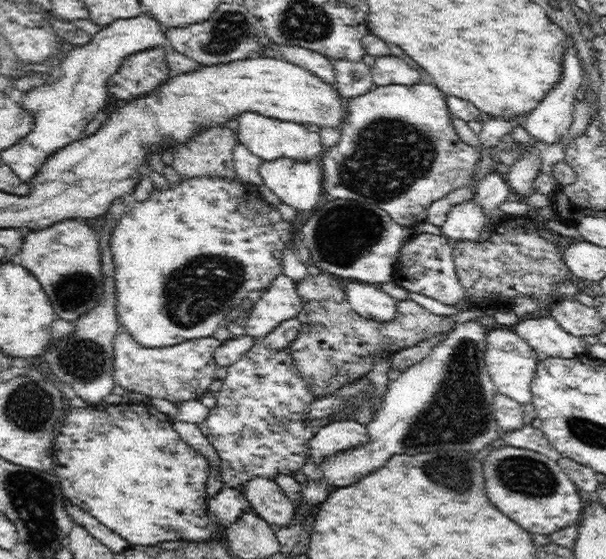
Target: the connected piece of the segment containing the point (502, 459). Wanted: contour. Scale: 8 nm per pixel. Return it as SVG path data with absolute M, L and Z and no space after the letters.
M501 446L490 451L483 465L485 485L493 505L529 533L550 535L558 529L575 525L582 516L584 503L578 487L558 462L547 455L530 449Z

